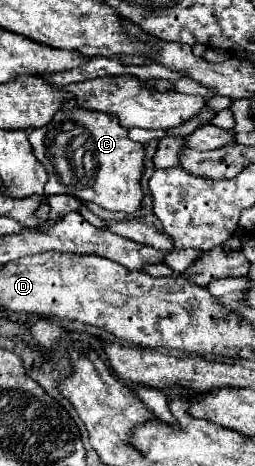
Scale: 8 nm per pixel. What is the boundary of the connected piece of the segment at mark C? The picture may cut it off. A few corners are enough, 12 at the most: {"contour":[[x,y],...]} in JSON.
{"contour":[[62,109],[30,131],[66,193],[126,215],[142,207],[144,145],[114,115]]}

